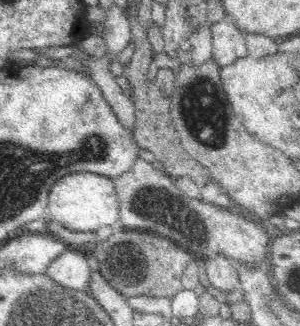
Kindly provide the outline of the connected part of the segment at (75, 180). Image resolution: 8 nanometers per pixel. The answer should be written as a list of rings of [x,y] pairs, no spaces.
[[[89,171],[63,175],[57,179],[49,193],[47,219],[75,232],[99,232],[101,227],[113,225],[120,217],[120,203],[115,182]]]

